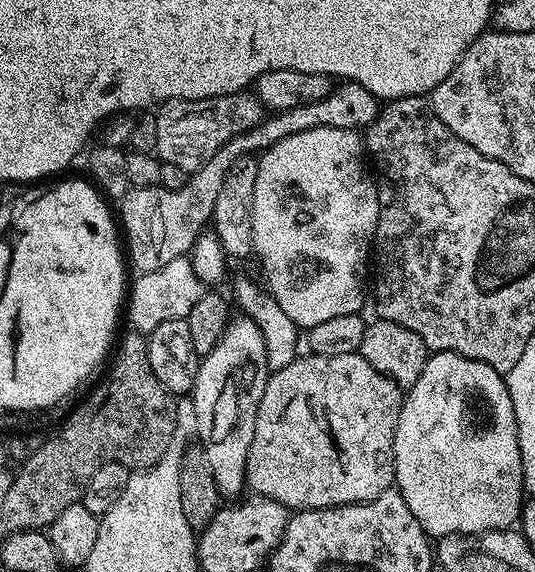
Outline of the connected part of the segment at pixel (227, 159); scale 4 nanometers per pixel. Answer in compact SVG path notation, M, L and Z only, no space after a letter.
M343 81L332 86L329 97L321 101L309 101L309 105L297 105L287 111L268 114L257 125L253 125L253 129L237 133L233 141L213 153L208 163L190 172L187 183L180 188L131 187L123 194L122 199L118 200L117 215L121 220L125 247L129 252L130 262L131 259L135 262L136 272L156 271L161 269L161 265L169 265L169 261L182 259L190 252L195 239L211 222L213 205L217 205L217 193L221 193L225 173L229 173L229 169L239 159L252 153L267 151L277 145L277 141L285 141L285 137L293 137L293 133L305 133L309 129L366 129L377 118L380 110L380 100L376 99L373 93L369 93L365 85Z

